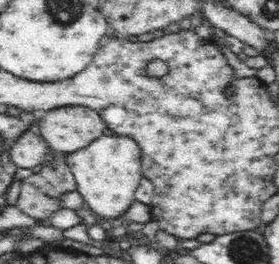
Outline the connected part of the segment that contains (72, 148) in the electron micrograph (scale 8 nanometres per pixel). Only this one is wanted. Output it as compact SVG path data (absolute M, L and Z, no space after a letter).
M67 106L38 113L35 130L54 152L71 154L104 135L104 123L96 111Z

